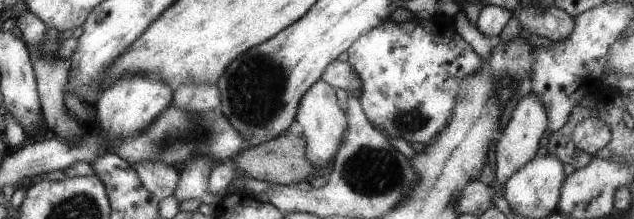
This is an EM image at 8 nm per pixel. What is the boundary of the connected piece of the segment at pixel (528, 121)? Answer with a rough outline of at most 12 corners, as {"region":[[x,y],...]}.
{"region":[[522,96],[496,145],[493,188],[537,157],[547,110]]}

